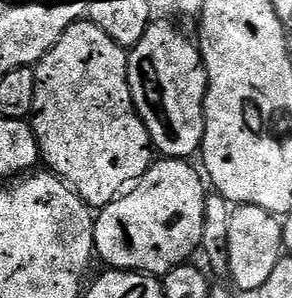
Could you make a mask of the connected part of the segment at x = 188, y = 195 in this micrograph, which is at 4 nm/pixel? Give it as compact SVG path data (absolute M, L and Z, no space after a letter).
M157 158L135 186L125 190L113 203L99 208L94 229L95 254L99 262L101 259L108 263L104 265L118 271L138 271L163 277L170 269L189 262L193 258L191 255L201 250L202 221L206 217L206 183L201 172L196 172L190 164L188 159Z

